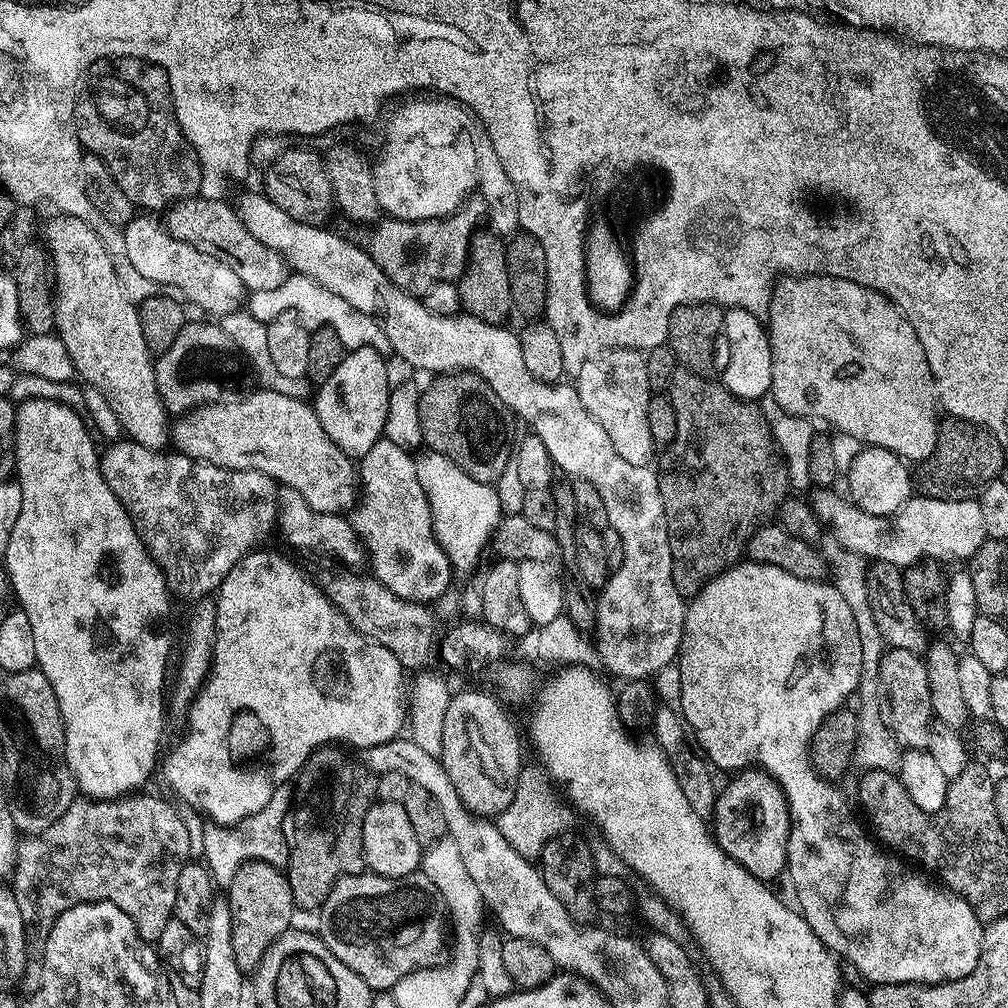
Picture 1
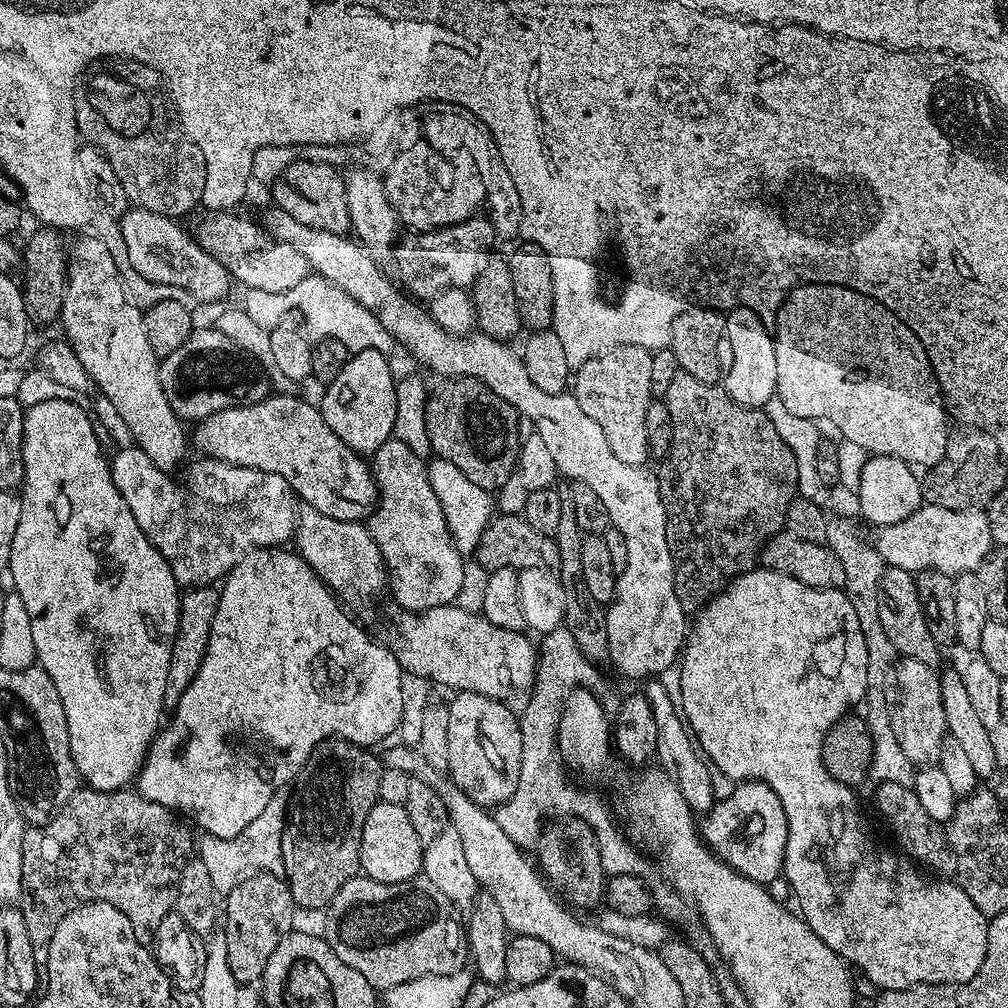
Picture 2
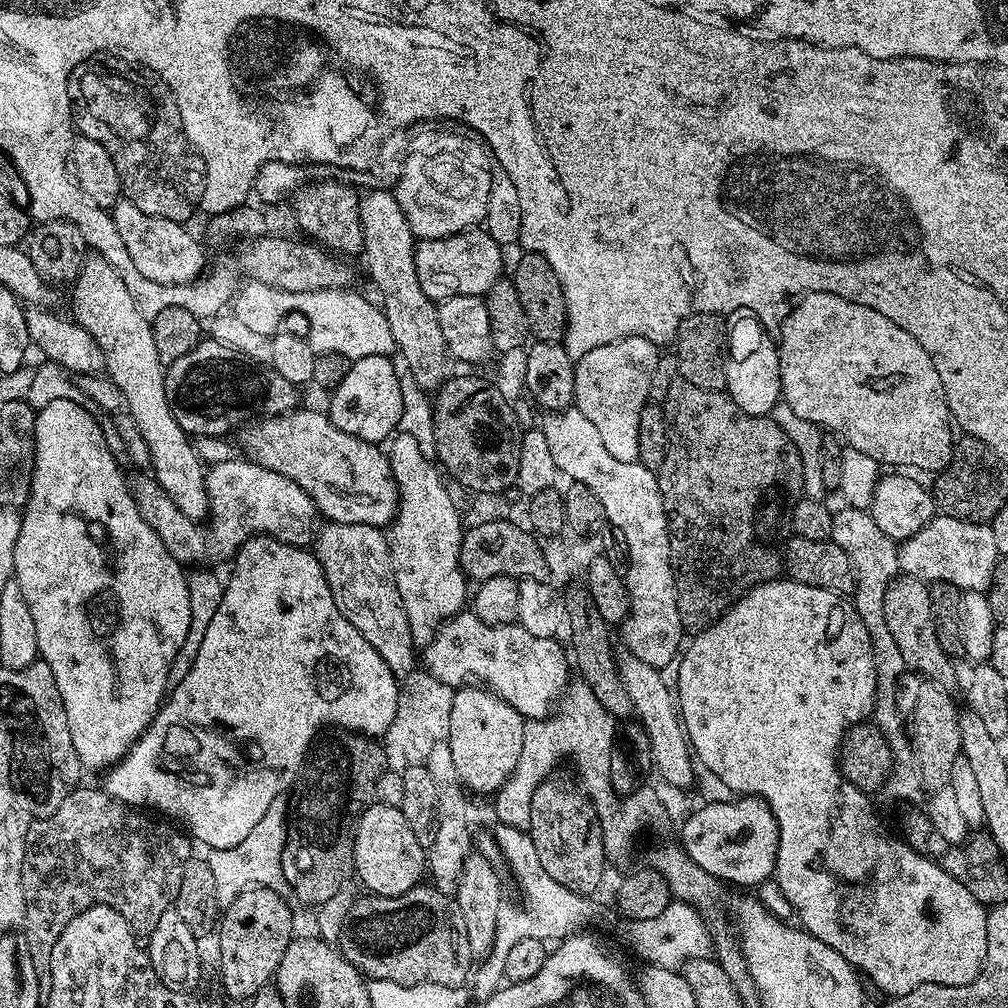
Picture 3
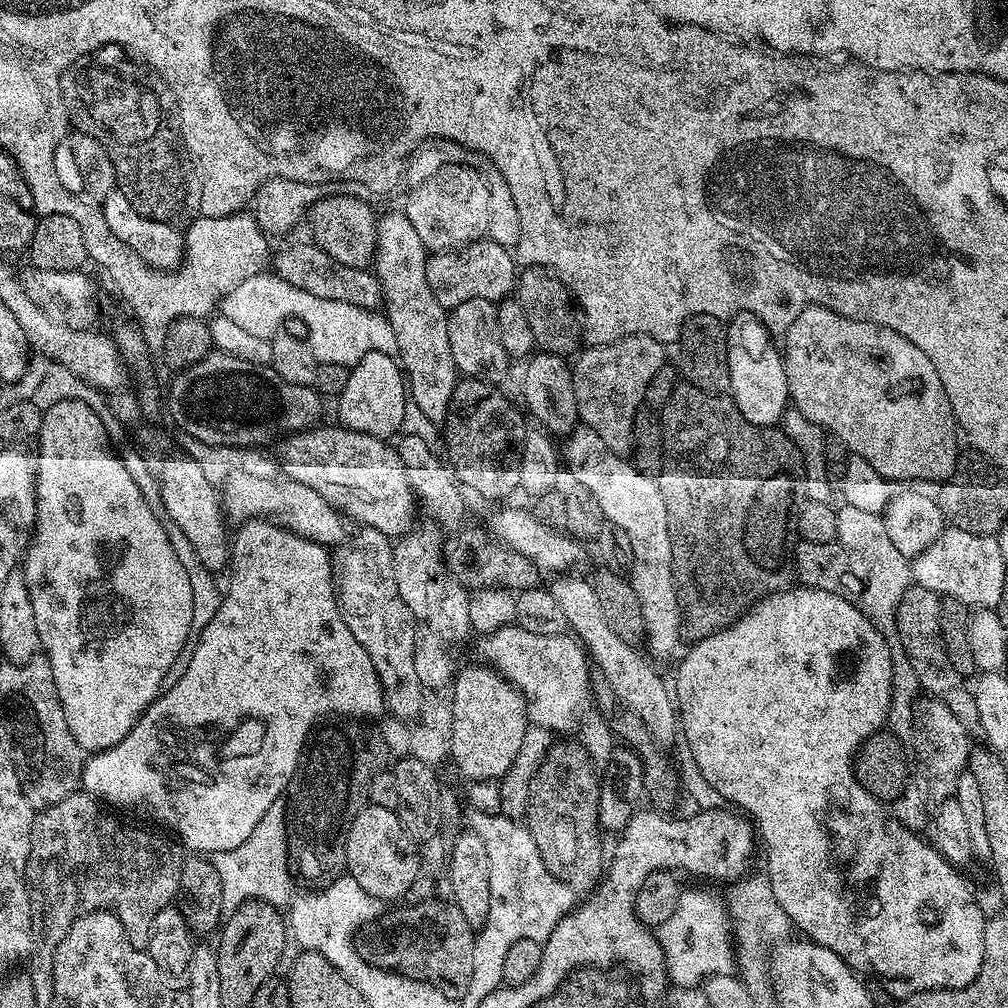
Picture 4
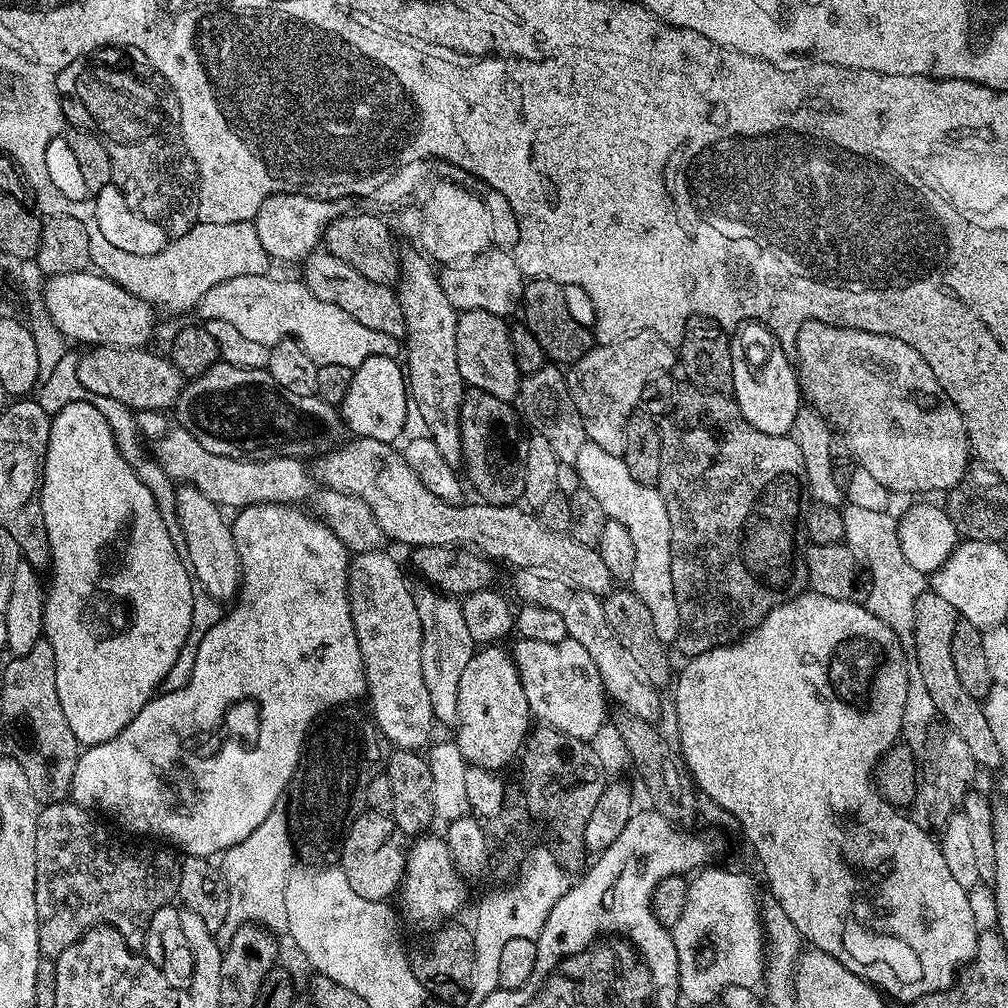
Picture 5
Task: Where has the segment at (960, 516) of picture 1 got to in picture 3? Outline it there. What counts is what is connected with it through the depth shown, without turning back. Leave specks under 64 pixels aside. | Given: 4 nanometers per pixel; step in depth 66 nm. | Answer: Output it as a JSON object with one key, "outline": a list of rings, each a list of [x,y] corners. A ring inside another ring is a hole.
{"outline":[[[937,514],[908,540],[899,545],[900,572],[925,582],[952,584],[964,592],[984,592],[992,586],[992,572],[998,559],[994,530],[962,518]]]}

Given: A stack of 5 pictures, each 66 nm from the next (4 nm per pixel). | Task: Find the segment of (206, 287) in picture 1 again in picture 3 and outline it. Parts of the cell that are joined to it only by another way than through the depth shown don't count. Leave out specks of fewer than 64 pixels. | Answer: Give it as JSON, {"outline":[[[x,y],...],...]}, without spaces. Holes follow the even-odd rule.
{"outline":[[[121,198],[111,213],[114,226],[118,226],[118,234],[126,245],[126,254],[130,254],[135,269],[142,276],[158,283],[191,284],[205,271],[204,248],[187,232],[184,224],[142,214],[142,210],[126,198]]]}

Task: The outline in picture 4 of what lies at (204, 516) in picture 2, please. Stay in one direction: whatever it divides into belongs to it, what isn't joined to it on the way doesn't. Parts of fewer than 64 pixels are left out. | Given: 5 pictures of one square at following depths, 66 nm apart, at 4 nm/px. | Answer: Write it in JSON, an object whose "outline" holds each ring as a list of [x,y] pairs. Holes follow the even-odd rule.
{"outline":[[[244,472],[232,475],[222,486],[222,507],[229,521],[243,522],[270,518],[272,523],[281,524],[286,530],[307,540],[317,540],[325,546],[339,546],[345,543],[345,517],[322,494],[302,486],[297,480],[258,478]]]}

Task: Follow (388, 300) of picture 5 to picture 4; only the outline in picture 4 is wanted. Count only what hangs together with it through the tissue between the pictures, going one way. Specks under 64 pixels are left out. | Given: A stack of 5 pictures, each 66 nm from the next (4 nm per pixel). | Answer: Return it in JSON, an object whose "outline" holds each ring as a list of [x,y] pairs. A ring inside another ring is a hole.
{"outline":[[[305,242],[296,244],[293,248],[284,248],[275,253],[275,275],[282,277],[290,286],[298,286],[298,290],[306,290],[306,294],[314,294],[314,298],[326,298],[346,302],[350,306],[376,310],[381,307],[384,295],[380,289],[380,282],[368,268],[342,266],[342,262],[334,262],[330,254],[326,254],[315,244]]]}

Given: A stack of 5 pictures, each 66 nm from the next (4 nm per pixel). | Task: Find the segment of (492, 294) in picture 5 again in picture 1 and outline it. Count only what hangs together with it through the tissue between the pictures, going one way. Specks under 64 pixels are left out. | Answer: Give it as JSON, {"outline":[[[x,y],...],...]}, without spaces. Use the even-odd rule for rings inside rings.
{"outline":[[[472,194],[457,212],[440,220],[394,220],[380,218],[371,225],[366,251],[378,266],[402,290],[423,297],[435,284],[459,281],[468,265],[468,247],[472,235],[487,217],[488,207],[479,194]],[[481,220],[481,224],[480,224]]]}

